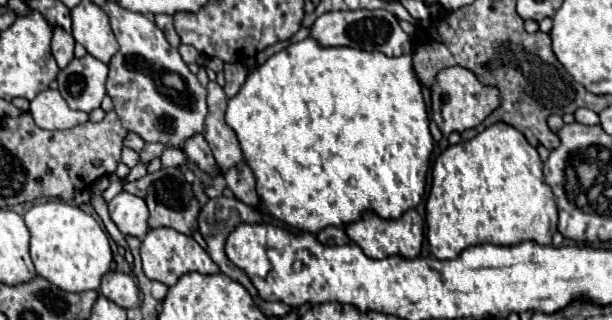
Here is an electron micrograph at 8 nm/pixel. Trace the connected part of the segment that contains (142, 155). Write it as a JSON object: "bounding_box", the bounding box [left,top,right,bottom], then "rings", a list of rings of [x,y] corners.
{"bounding_box":[139,144,163,164],"rings":[[[145,144],[143,150],[139,152],[139,162],[141,162],[141,164],[149,164],[153,158],[161,156],[161,152],[163,152],[161,144]]]}

